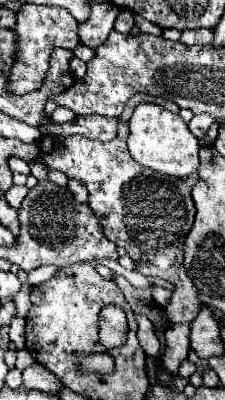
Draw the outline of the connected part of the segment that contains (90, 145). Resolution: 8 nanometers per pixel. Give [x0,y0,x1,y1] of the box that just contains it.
[39,135,201,323]

